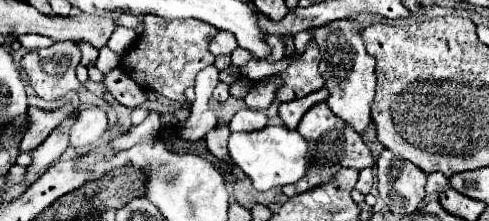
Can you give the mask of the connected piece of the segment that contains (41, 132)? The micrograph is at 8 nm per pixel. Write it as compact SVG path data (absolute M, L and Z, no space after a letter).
M64 105L58 111L42 111L42 109L30 107L32 123L30 123L28 133L20 141L20 147L18 147L20 153L34 151L38 145L42 145L42 141L46 141L46 137L70 115L72 109L74 109L72 105Z

